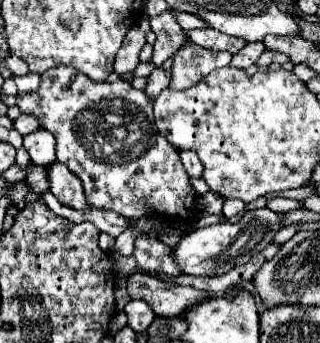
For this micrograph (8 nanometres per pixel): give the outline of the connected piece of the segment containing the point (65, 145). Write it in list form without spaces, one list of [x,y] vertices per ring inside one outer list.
[[[55,66],[41,74],[41,86],[31,94],[17,94],[17,106],[25,114],[39,118],[41,128],[49,130],[57,140],[57,160],[81,178],[87,202],[93,208],[119,212],[129,222],[159,214],[167,220],[189,222],[195,216],[195,190],[179,160],[179,150],[173,148],[155,128],[153,104],[143,90],[135,90],[129,82],[93,82],[67,66]]]

